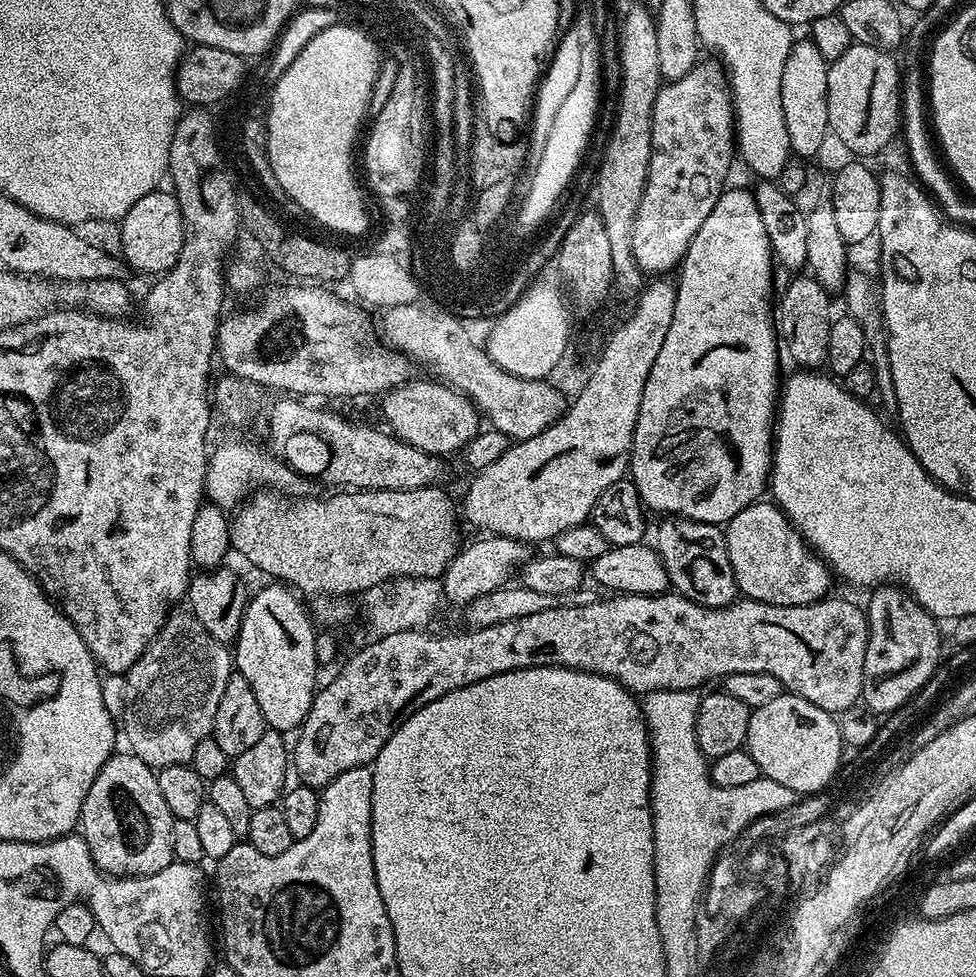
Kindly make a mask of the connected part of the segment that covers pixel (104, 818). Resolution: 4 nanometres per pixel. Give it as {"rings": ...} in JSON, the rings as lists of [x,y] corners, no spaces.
{"rings":[[[131,751],[114,754],[94,778],[80,811],[79,835],[83,836],[93,862],[112,878],[149,876],[173,863],[170,846],[172,811],[158,790],[156,772]]]}

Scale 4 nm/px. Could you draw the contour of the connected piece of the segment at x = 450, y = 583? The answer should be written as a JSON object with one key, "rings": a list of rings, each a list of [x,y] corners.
{"rings":[[[485,535],[484,540],[476,540],[473,544],[465,543],[442,573],[443,599],[452,604],[466,606],[478,596],[490,594],[496,588],[503,588],[508,580],[517,575],[530,559],[529,545],[523,540],[515,540],[509,536]]]}

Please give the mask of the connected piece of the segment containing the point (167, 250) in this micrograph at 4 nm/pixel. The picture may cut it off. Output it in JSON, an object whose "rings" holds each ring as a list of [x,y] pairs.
{"rings":[[[157,190],[146,194],[146,198],[138,198],[124,219],[119,221],[120,244],[124,247],[125,256],[123,259],[129,269],[163,274],[176,263],[176,257],[180,255],[185,228],[183,214],[173,193],[164,191]]]}

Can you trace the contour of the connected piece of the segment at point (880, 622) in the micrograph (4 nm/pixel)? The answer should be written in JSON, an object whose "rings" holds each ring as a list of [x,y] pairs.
{"rings":[[[880,586],[875,589],[876,592],[869,598],[868,604],[866,603],[866,615],[868,618],[868,645],[866,646],[866,662],[864,663],[864,690],[862,693],[863,707],[869,708],[871,712],[877,714],[889,714],[896,712],[899,708],[907,704],[913,696],[916,695],[920,688],[923,687],[932,676],[935,674],[936,669],[942,664],[942,655],[940,656],[940,636],[942,640],[942,628],[939,628],[937,617],[931,616],[924,607],[916,600],[911,592],[905,590],[900,586]]]}

